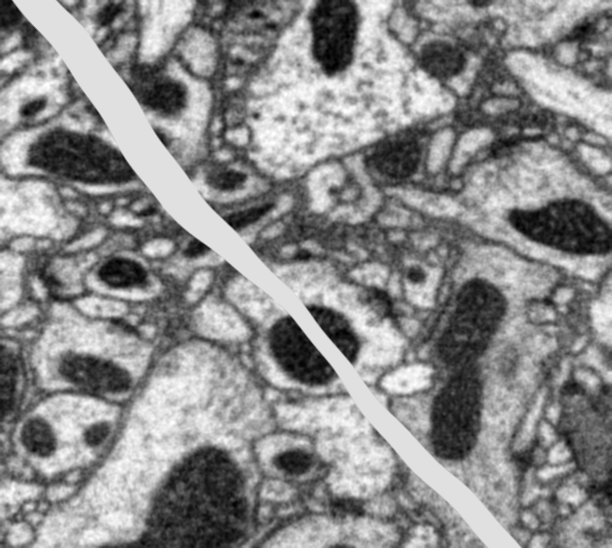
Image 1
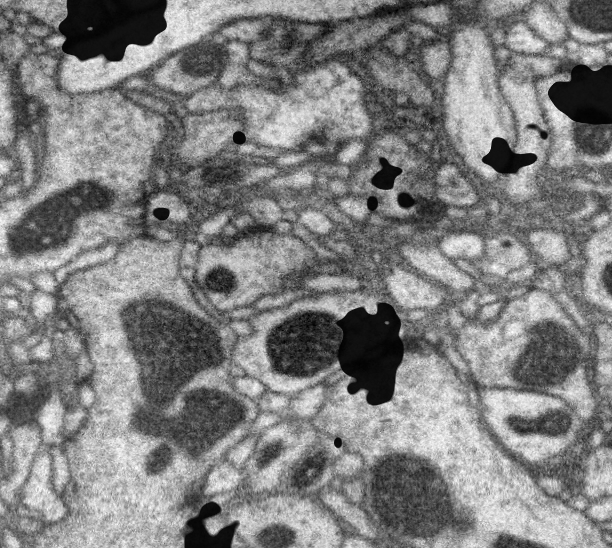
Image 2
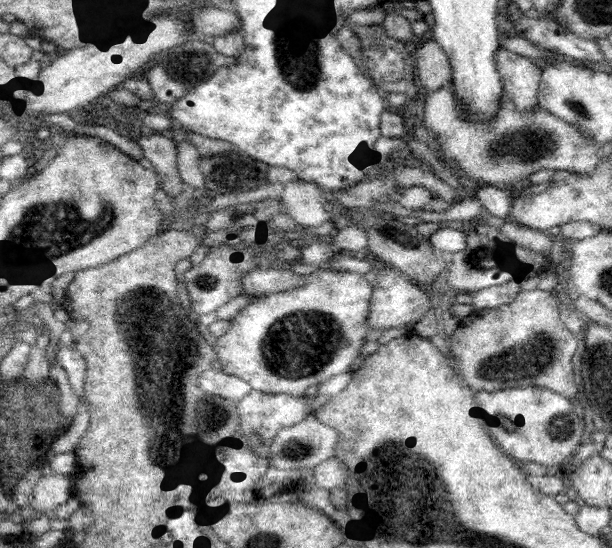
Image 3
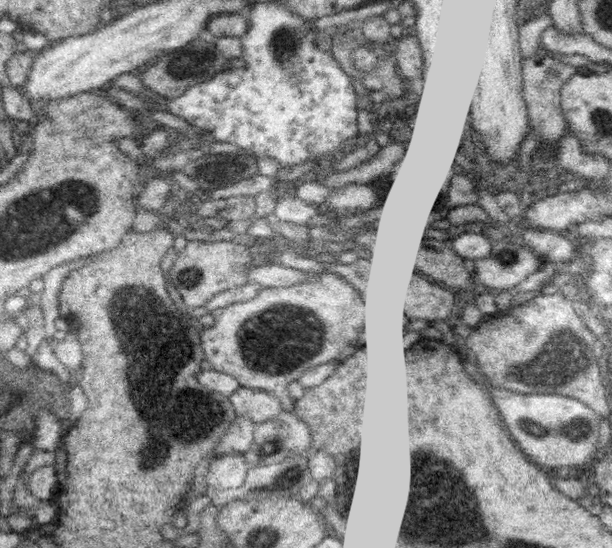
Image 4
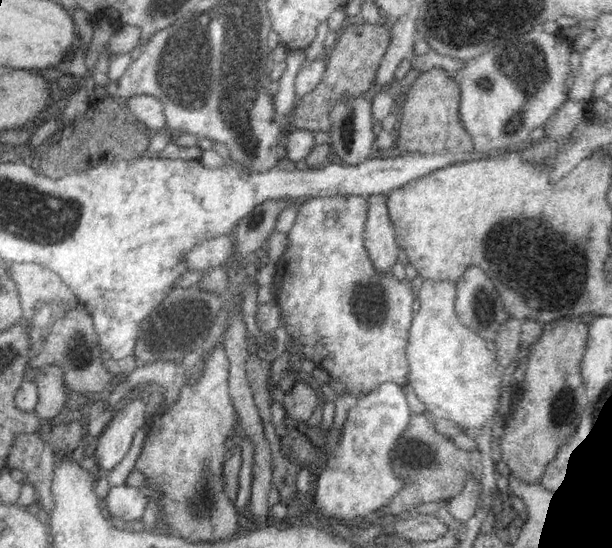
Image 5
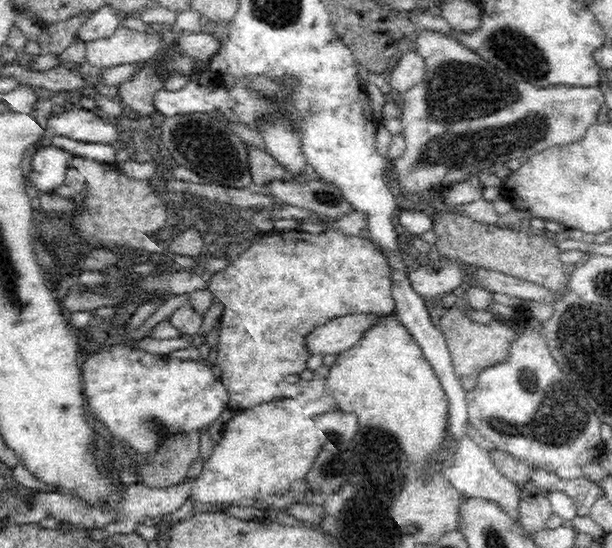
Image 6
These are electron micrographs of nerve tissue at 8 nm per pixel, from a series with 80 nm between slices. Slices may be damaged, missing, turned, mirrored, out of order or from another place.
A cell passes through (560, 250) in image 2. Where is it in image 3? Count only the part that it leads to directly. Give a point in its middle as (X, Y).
(524, 237)

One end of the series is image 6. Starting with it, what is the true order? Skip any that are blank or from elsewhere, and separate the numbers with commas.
6, 5, 1, 3, 4, 2

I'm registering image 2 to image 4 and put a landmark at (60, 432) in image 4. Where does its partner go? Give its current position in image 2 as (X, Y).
(69, 434)

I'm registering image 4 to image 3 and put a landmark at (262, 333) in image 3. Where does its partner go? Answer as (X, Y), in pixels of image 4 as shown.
(237, 328)

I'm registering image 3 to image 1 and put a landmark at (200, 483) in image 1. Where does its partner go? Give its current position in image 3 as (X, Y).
(396, 471)

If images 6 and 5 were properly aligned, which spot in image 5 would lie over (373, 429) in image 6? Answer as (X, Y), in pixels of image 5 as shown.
(484, 246)

